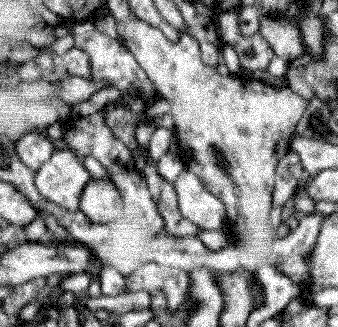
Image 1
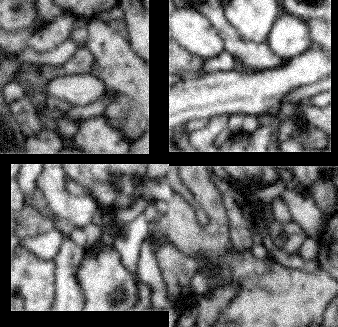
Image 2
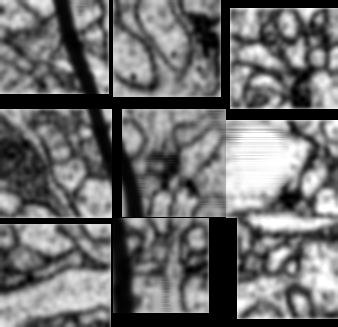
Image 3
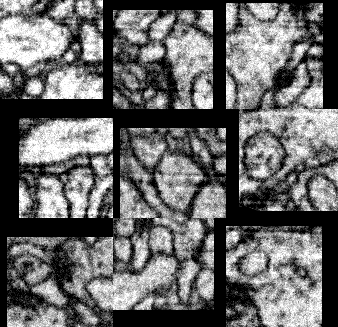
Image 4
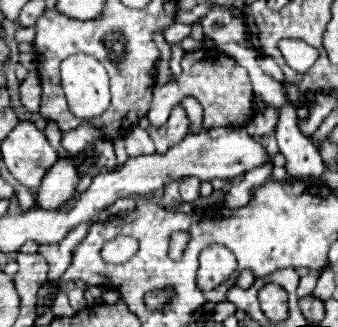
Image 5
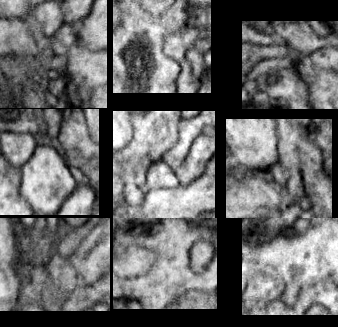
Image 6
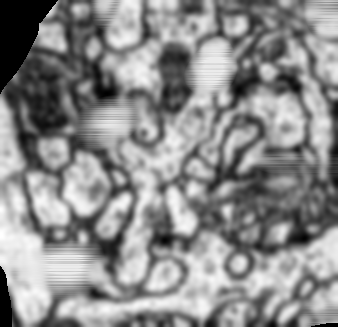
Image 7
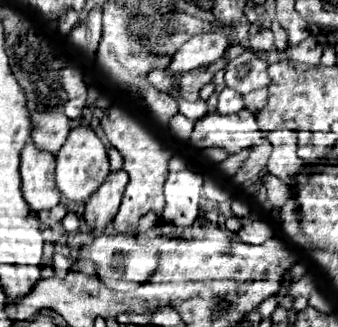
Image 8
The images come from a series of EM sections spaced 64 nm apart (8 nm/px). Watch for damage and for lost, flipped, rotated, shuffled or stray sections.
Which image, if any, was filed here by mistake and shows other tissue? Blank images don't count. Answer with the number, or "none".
none

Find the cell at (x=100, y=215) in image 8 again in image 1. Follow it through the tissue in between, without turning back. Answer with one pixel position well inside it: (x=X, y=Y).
(x=101, y=202)

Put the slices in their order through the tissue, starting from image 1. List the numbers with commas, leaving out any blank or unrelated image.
1, 2, 3, 4, 5, 6, 7, 8

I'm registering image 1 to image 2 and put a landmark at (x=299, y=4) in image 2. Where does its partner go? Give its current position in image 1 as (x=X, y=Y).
(x=108, y=170)

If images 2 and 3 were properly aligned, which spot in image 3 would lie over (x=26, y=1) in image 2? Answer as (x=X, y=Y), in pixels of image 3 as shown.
(x=45, y=14)

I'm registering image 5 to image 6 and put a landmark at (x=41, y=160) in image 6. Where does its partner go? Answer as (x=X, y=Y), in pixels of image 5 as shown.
(x=21, y=134)

